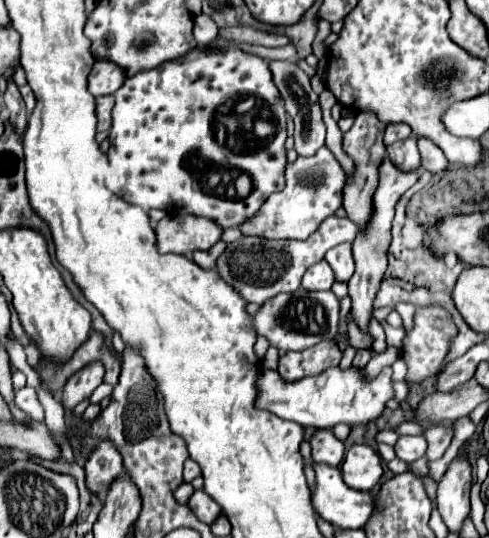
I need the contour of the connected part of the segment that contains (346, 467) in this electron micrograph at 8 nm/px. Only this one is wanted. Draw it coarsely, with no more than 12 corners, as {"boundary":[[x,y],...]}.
{"boundary":[[352,446],[342,478],[354,490],[372,490],[382,472],[378,452]]}

